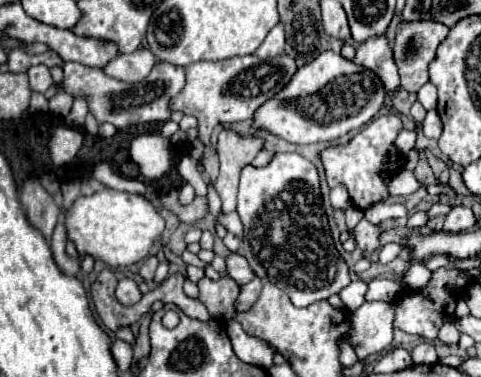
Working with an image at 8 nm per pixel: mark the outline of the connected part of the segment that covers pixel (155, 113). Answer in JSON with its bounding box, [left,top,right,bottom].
[65,63,185,129]

